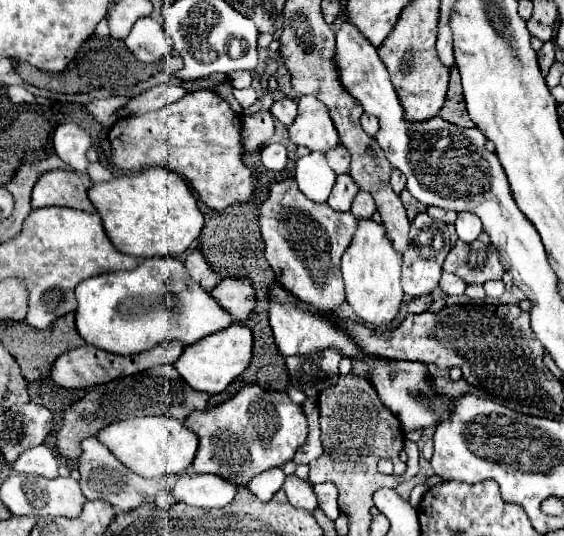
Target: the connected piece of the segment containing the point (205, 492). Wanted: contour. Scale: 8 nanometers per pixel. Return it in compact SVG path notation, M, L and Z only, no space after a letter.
M182 472L172 486L174 502L184 502L194 508L222 508L236 496L236 486L216 478L216 474L192 474Z

